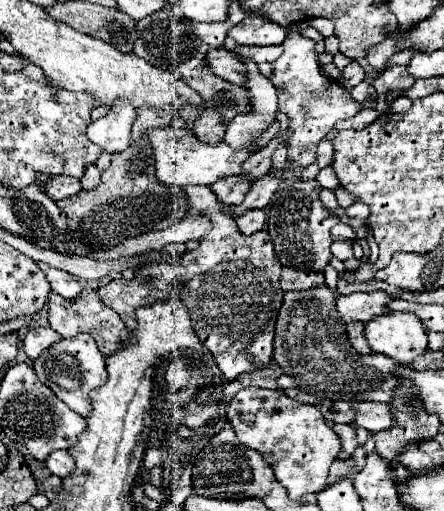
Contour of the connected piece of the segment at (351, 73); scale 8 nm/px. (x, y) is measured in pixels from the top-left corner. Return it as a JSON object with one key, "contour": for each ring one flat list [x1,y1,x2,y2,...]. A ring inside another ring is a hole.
{"contour":[[352,62,352,64,348,64,346,68,344,68,344,74,342,74,342,88,346,88,346,90,350,90,350,88,354,88,356,84,360,84,362,80,364,80,364,70,362,70,362,66,358,64,358,62]]}

